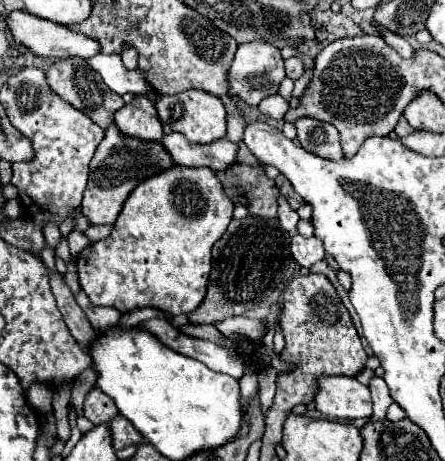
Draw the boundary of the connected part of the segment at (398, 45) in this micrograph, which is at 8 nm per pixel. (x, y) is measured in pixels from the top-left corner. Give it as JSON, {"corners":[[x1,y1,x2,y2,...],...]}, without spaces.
{"corners":[[377,26,377,30,379,30,379,34,381,34,381,38,391,46,391,48,395,48,403,58,409,58,409,56,413,56,413,46,403,38,403,36,399,36,399,34,395,34,395,32,391,32,391,30,385,30,385,28,381,28,381,26]]}

